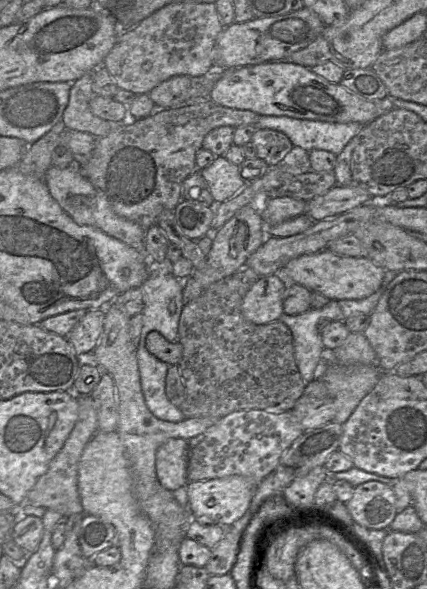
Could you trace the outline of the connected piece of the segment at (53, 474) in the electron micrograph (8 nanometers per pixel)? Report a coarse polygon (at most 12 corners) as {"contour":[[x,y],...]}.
{"contour":[[90,395],[78,418],[27,502],[61,513],[85,514],[78,463],[98,432]]}

